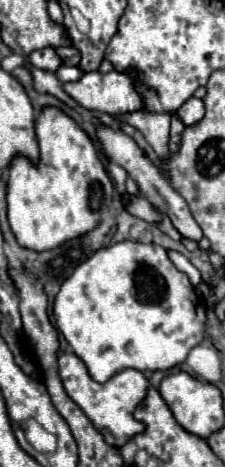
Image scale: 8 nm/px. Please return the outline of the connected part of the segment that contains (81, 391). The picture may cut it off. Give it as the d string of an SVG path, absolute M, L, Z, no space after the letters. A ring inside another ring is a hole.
M61 354L59 356L59 376L63 380L65 392L87 414L87 418L91 420L95 430L99 430L103 434L107 444L111 444L115 448L121 448L123 444L129 442L129 438L143 432L143 424L133 418L133 410L145 398L149 382L139 370L125 368L125 370L117 372L105 384L99 384L89 376L89 372L87 372L85 364L81 362L81 358L77 358L75 354Z

